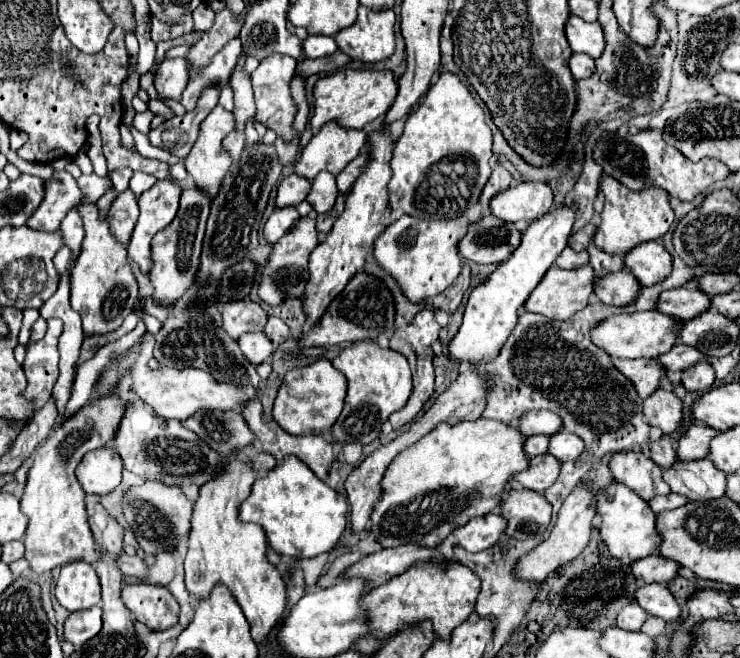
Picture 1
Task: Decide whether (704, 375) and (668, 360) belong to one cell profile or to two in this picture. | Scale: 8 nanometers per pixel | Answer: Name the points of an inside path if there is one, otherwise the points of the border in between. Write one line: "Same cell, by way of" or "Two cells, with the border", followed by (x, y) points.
Two cells, with the border (682, 372), (684, 372), (685, 368), (691, 367), (694, 363), (698, 363), (698, 361), (701, 361), (706, 357)

